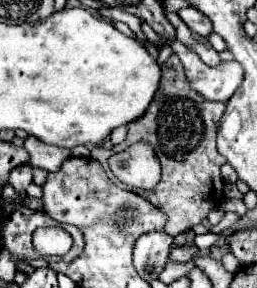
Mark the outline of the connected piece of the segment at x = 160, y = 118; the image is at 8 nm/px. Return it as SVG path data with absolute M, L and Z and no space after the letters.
M173 53L163 65L163 81L161 87L149 105L147 113L139 119L127 125L129 135L123 143L114 146L111 150L103 147L93 147L91 157L97 159L107 173L109 179L120 188L127 188L107 167L107 159L115 153L125 150L137 141L151 143L157 151L157 157L163 167L161 181L157 187L145 191L145 189L133 189L147 201L151 201L155 207L159 207L167 215L165 233L175 237L183 231L189 231L199 221L207 217L207 213L221 203L223 195L223 179L221 179L221 165L225 163L225 157L217 151L215 135L219 129L219 119L225 111L225 103L213 103L205 101L199 93L193 93L189 89L189 83L185 81L185 71L179 61L179 57Z

